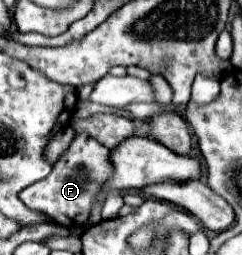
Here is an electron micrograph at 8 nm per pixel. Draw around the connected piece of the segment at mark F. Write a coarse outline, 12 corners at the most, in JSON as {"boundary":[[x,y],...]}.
{"boundary":[[75,135],[27,207],[63,227],[83,225],[111,175],[109,149]]}

